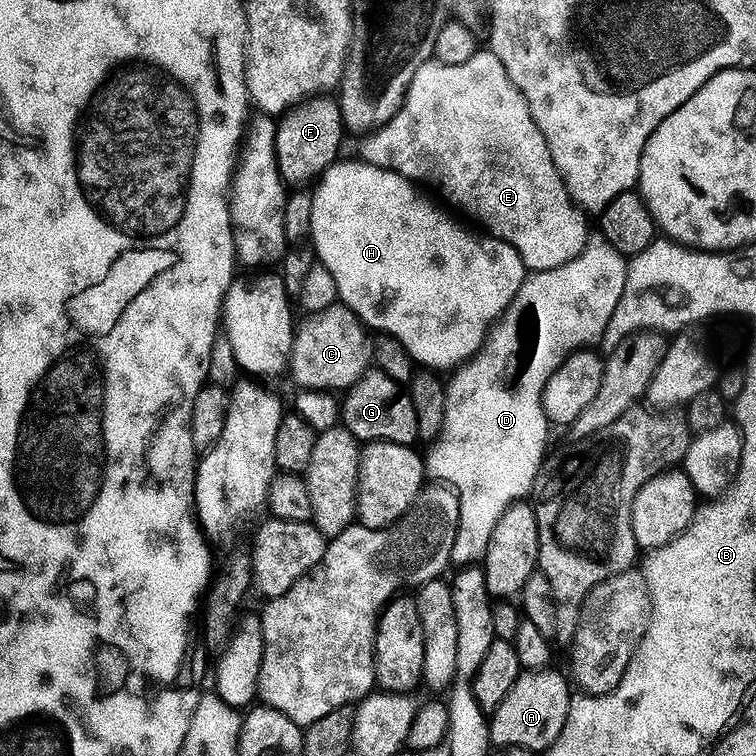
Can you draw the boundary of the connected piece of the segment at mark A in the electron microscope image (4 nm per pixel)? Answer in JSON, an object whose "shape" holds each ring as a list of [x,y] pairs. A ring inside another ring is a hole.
{"shape":[[[549,666],[533,672],[521,671],[520,676],[514,682],[514,686],[510,686],[510,694],[506,694],[506,698],[502,698],[502,702],[498,702],[498,706],[490,714],[488,725],[489,741],[497,749],[525,748],[533,754],[542,754],[552,745],[554,738],[558,738],[558,734],[562,734],[562,726],[566,726],[568,711],[572,709],[574,692],[570,687],[569,677],[565,673],[563,676],[562,673],[555,672],[554,669],[555,667]]]}

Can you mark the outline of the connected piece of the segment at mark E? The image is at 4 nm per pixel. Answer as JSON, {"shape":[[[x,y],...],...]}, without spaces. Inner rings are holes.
{"shape":[[[477,50],[472,57],[466,59],[466,62],[457,65],[444,65],[433,58],[428,63],[418,66],[418,70],[414,74],[414,82],[410,82],[410,86],[406,90],[406,98],[402,102],[398,114],[394,114],[394,118],[390,118],[390,122],[386,122],[375,132],[365,135],[361,140],[364,141],[360,144],[359,159],[363,163],[377,164],[380,168],[388,168],[390,171],[402,174],[406,179],[419,182],[421,185],[433,184],[450,203],[457,204],[466,215],[473,216],[487,235],[496,236],[502,242],[514,246],[514,250],[518,250],[518,254],[522,258],[525,269],[541,272],[550,270],[554,266],[562,266],[566,262],[570,262],[570,258],[574,258],[586,246],[590,235],[589,217],[583,210],[576,207],[575,202],[570,198],[570,194],[562,182],[562,174],[558,174],[558,166],[554,166],[554,158],[550,158],[550,146],[546,146],[546,138],[542,138],[542,130],[538,130],[538,126],[530,114],[530,106],[526,102],[526,98],[518,90],[518,86],[514,86],[510,82],[510,74],[506,74],[506,66],[502,66],[500,59],[491,50],[484,50],[484,52]]]}

